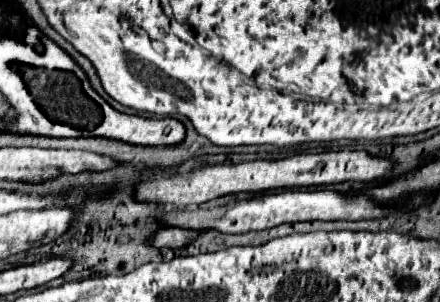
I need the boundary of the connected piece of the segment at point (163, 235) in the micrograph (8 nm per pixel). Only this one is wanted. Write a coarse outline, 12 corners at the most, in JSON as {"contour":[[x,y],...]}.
{"contour":[[164,228],[150,238],[154,248],[184,248],[198,230]]}

